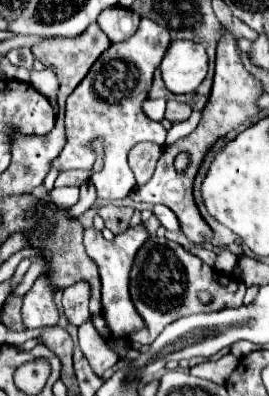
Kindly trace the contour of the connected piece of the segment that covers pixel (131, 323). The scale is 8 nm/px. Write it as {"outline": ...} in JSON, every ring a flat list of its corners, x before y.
{"outline":[[139,224,137,228,131,228,119,236,115,236,113,242,107,242,103,234,95,228,85,230,85,250,87,256,97,264,99,278,101,278,101,294,103,294,103,314,109,322,109,328,117,338,127,338,133,330,141,328,141,316,133,310,133,302,129,302,129,266,133,264,133,254,141,248,141,244,149,238,145,228]]}

